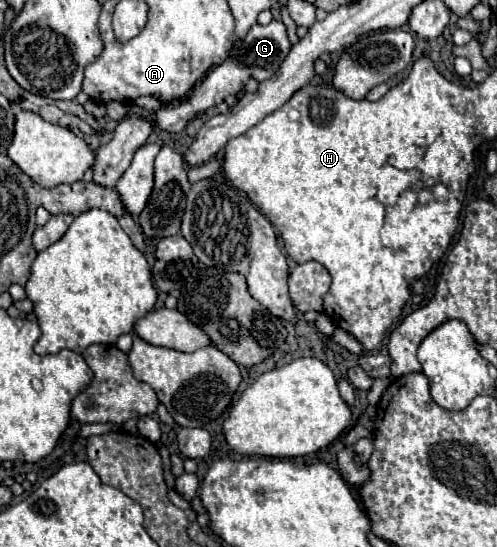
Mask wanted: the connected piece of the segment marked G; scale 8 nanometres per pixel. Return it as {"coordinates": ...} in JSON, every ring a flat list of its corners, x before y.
{"coordinates":[[273,20,267,26,255,24,243,40,237,40,237,44,231,48,227,60,223,64,211,68,205,74,205,78,199,84,195,84,191,96,179,100,175,104,167,104,167,106,163,106,157,112,157,122,155,122,157,128,159,130,165,130,169,134,183,132,185,126,187,126,187,122,191,122,197,114,209,110,211,106,221,104,225,100,225,96,229,96,229,94,239,94,243,90,243,86,247,84,249,78,255,78,257,82,271,78,277,72,279,64,285,60,289,48,291,48,291,44,287,40,287,32,285,32,283,22]]}

